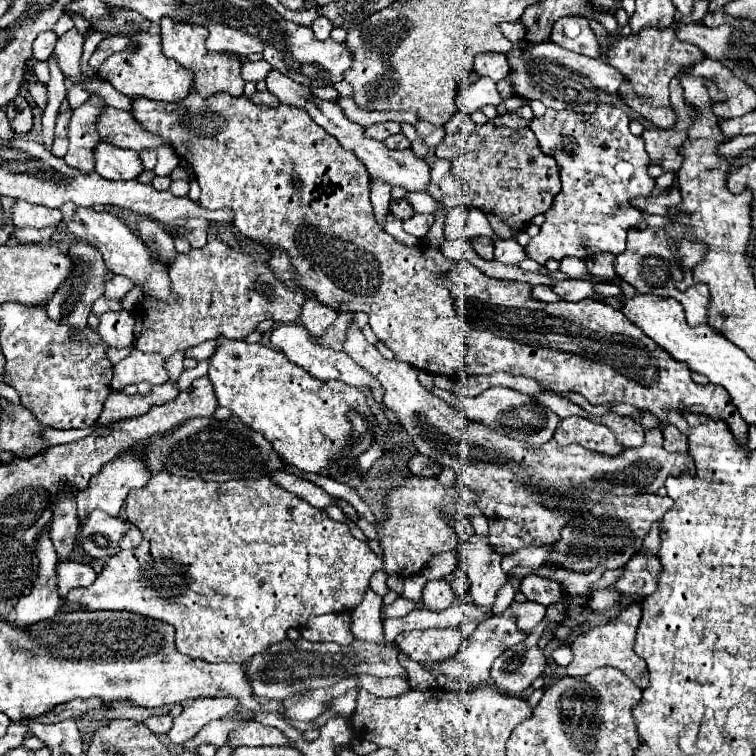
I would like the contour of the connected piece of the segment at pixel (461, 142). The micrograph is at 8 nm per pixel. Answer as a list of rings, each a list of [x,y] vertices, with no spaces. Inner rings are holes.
[[[528,101],[522,107],[518,107],[516,111],[498,115],[484,125],[474,123],[468,113],[456,111],[444,125],[444,131],[446,131],[444,141],[436,147],[436,157],[450,161],[454,175],[463,181],[464,205],[468,209],[480,209],[484,215],[496,215],[514,233],[526,229],[526,225],[532,221],[532,217],[550,209],[550,205],[560,189],[558,165],[554,163],[554,159],[550,159],[548,155],[544,155],[540,151],[540,147],[534,139],[534,133],[530,129],[532,119],[534,119],[534,113],[532,113]]]

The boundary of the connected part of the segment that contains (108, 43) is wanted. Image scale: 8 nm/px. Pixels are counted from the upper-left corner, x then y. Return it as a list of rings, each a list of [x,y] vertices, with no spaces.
[[[108,35],[106,39],[100,41],[100,45],[96,47],[96,51],[90,57],[88,65],[94,71],[98,71],[98,67],[104,63],[104,59],[110,57],[112,53],[116,53],[116,51],[122,51],[122,47],[130,47],[130,39],[126,35]]]

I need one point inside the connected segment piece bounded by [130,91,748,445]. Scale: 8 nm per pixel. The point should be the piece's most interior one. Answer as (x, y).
(289, 184)

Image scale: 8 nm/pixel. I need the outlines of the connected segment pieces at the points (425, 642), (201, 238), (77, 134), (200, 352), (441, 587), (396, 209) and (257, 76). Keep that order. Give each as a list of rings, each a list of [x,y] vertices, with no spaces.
[[[424,629],[424,631],[404,631],[396,637],[398,647],[418,663],[434,663],[446,659],[458,651],[464,643],[460,629]]]
[[[190,219],[184,225],[184,237],[192,247],[204,247],[206,245],[206,223],[204,219]]]
[[[90,97],[84,105],[72,111],[70,127],[68,127],[68,153],[64,161],[80,171],[94,171],[94,143],[100,141],[98,133],[94,131],[94,123],[98,111],[102,111],[104,101],[98,97]]]
[[[214,339],[204,341],[200,345],[194,345],[194,347],[188,347],[188,349],[184,349],[184,353],[186,353],[186,357],[194,357],[198,361],[204,361],[214,353]]]
[[[438,579],[438,581],[428,581],[422,589],[420,597],[420,607],[428,611],[444,611],[454,603],[454,593],[448,581]]]
[[[400,199],[400,201],[392,201],[392,203],[390,203],[390,213],[392,213],[394,217],[402,219],[402,221],[406,221],[406,219],[410,219],[410,217],[414,215],[412,207],[410,207],[404,199]]]
[[[264,59],[258,61],[258,63],[250,63],[250,61],[246,61],[246,63],[242,65],[242,79],[244,79],[244,81],[252,81],[252,83],[264,81],[266,75],[270,73],[270,69],[272,69],[270,63],[266,63]]]

